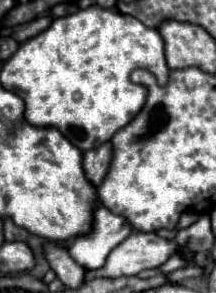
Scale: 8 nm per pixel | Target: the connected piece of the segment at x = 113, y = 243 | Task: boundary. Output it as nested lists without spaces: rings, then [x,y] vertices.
[[[99,207],[93,215],[89,233],[75,237],[67,253],[75,263],[79,263],[85,269],[91,271],[101,269],[107,261],[107,255],[129,235],[131,235],[131,227],[125,219],[113,215],[105,207]]]

